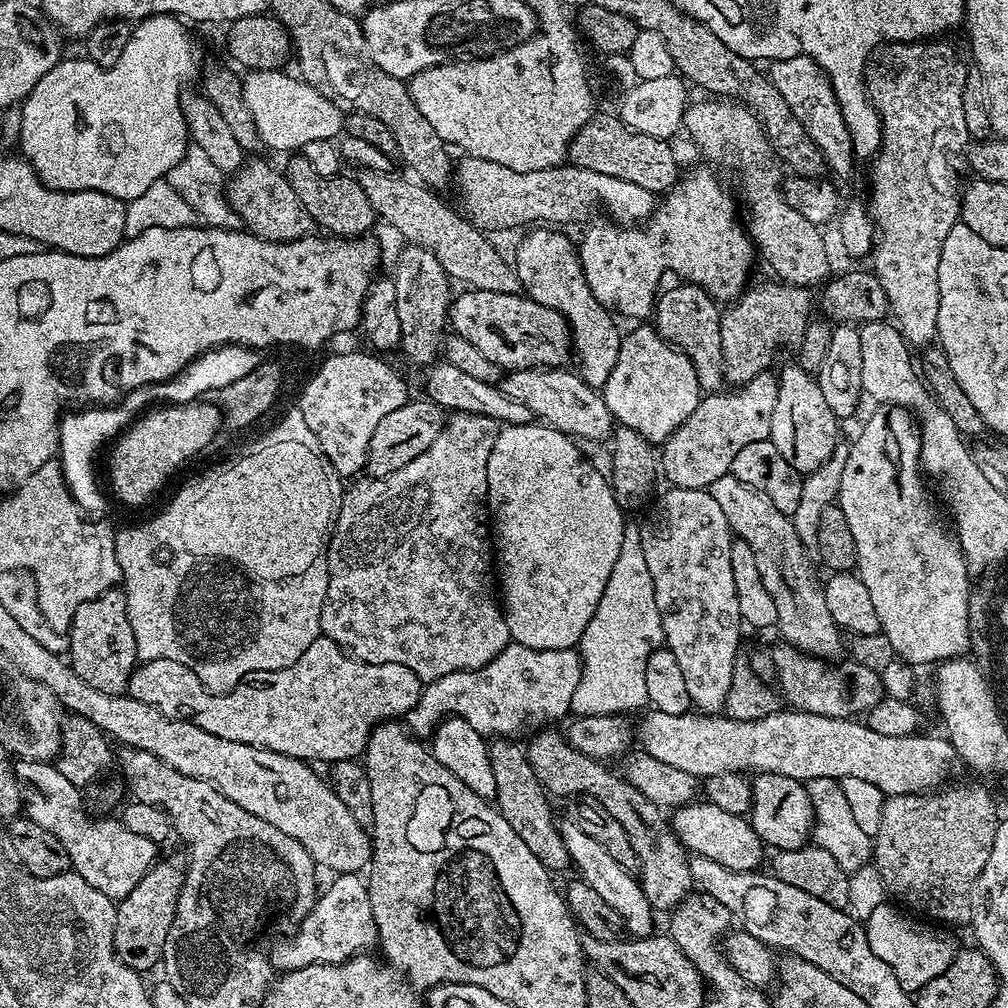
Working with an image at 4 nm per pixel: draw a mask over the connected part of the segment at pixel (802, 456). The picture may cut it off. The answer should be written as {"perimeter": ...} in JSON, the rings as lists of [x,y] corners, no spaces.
{"perimeter":[[[792,362],[779,369],[776,377],[778,402],[774,405],[774,418],[770,422],[771,439],[778,446],[782,458],[801,474],[818,470],[832,454],[841,439],[838,418],[822,398],[819,379],[813,373]]]}

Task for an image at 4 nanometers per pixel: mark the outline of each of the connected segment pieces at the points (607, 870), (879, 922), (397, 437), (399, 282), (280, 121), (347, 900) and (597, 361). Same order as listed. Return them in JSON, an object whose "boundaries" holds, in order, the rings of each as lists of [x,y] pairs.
{"boundaries":[[[[571,818],[561,819],[559,826],[562,842],[566,842],[566,850],[568,851],[571,865],[574,868],[576,866],[577,870],[580,871],[577,872],[579,879],[584,880],[590,886],[594,886],[594,890],[598,890],[601,898],[609,906],[614,906],[614,910],[618,910],[620,919],[624,921],[625,929],[633,937],[643,938],[653,935],[652,916],[654,917],[654,909],[639,879],[629,869],[623,868],[602,847],[602,842],[597,842],[595,838],[590,838],[590,834],[586,834],[580,829],[575,820]]],[[[885,902],[870,913],[866,917],[868,941],[870,950],[874,950],[874,954],[878,954],[878,958],[882,958],[882,962],[886,962],[894,970],[900,985],[909,994],[915,994],[922,986],[926,986],[926,982],[930,982],[930,978],[938,978],[938,974],[942,974],[942,970],[946,970],[946,966],[954,962],[958,944],[944,933],[947,931],[943,927],[899,910],[904,911],[895,903]]],[[[427,398],[409,399],[407,404],[398,406],[398,410],[390,410],[382,422],[378,422],[374,434],[370,437],[370,446],[366,454],[364,467],[371,479],[377,480],[386,474],[394,474],[394,470],[402,470],[406,462],[414,462],[418,454],[430,450],[434,438],[444,428],[445,409],[438,407],[433,400]]],[[[408,244],[398,256],[392,279],[396,286],[396,313],[400,321],[399,351],[412,364],[431,366],[437,363],[448,328],[448,309],[451,308],[452,282],[442,269],[438,258],[428,248]]],[[[284,70],[249,71],[243,77],[244,101],[265,149],[292,154],[311,141],[335,141],[344,132],[345,113],[334,106],[334,102],[318,94],[314,86],[286,73]]],[[[341,872],[333,880],[336,881],[325,892],[323,889],[317,895],[316,905],[305,916],[299,917],[300,925],[297,926],[296,933],[289,940],[280,940],[273,946],[272,952],[270,951],[273,969],[285,973],[315,964],[340,964],[344,960],[361,955],[365,950],[371,949],[368,948],[371,944],[373,947],[377,943],[374,910],[370,906],[370,894],[365,877],[355,872]]],[[[538,226],[531,229],[516,250],[514,267],[520,287],[529,299],[558,310],[568,320],[572,331],[573,351],[579,364],[578,375],[590,387],[603,389],[610,371],[618,360],[618,350],[623,340],[614,319],[615,315],[594,298],[581,268],[575,243],[554,228]]]]}

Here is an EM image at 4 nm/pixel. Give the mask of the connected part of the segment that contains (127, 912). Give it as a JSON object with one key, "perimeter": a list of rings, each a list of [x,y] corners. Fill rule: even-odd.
{"perimeter":[[[157,859],[142,878],[142,882],[138,882],[138,886],[134,886],[134,890],[130,890],[130,894],[117,903],[114,950],[130,970],[147,974],[155,964],[157,967],[161,963],[166,934],[170,934],[180,891],[184,889],[185,871],[183,863],[175,864],[172,860]]]}

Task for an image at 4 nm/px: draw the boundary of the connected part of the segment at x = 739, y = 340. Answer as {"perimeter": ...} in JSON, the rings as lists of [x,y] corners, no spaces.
{"perimeter":[[[769,279],[765,284],[753,283],[720,313],[724,379],[729,385],[745,384],[750,378],[769,371],[776,360],[776,351],[779,348],[795,349],[808,325],[808,310],[814,304],[813,289]]]}

